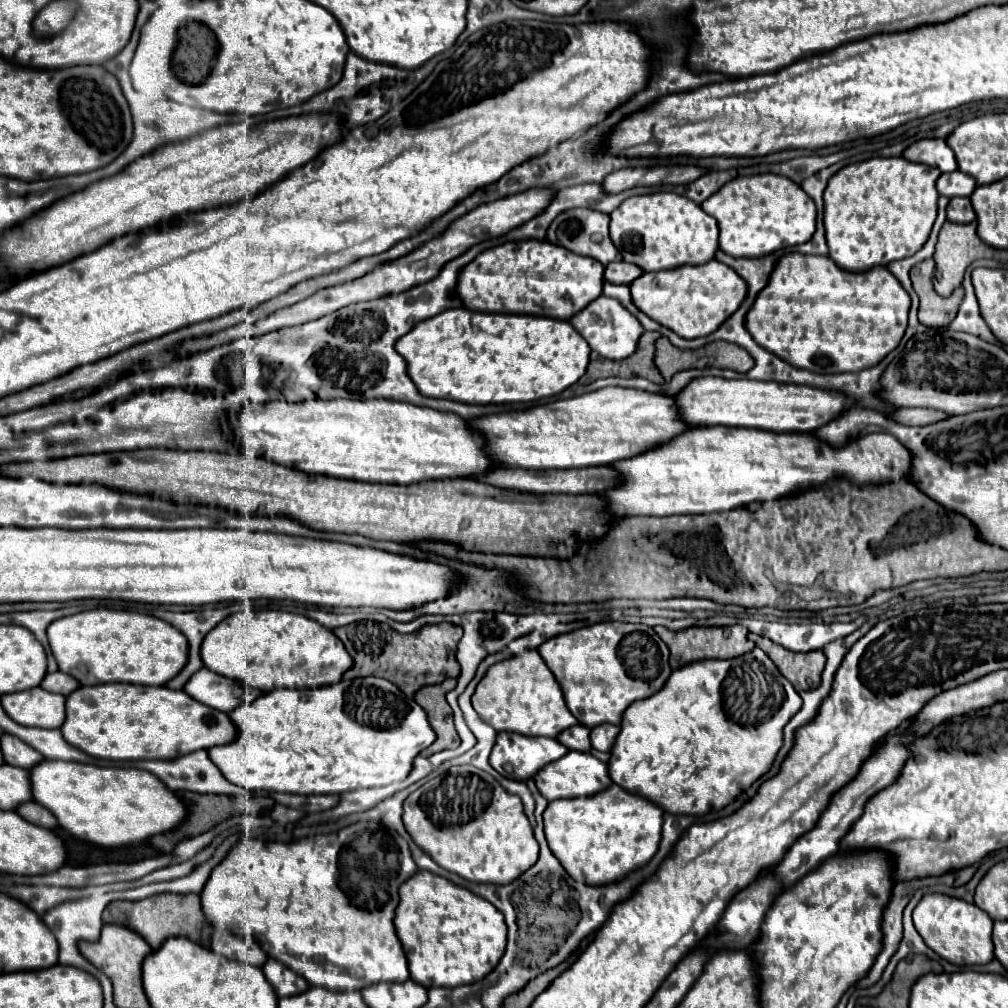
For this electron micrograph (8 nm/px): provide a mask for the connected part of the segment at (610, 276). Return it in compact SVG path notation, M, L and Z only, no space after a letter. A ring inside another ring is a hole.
M618 261L618 263L610 263L606 265L604 271L604 279L608 283L616 283L616 285L630 285L634 279L638 279L644 271L640 267L636 267L634 263L626 263L626 261Z

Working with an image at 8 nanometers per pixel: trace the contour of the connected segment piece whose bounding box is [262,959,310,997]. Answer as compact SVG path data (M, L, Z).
M268 959L268 963L262 967L264 977L268 983L274 987L278 997L288 997L288 995L300 995L300 991L306 991L310 985L296 973L292 973L286 965Z

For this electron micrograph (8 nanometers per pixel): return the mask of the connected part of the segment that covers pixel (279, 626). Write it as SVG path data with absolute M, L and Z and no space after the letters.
M240 611L226 617L218 627L214 627L202 643L202 661L210 671L216 671L234 681L252 685L262 691L272 691L276 687L296 689L314 685L332 685L342 679L342 675L352 667L352 657L346 653L342 641L322 627L320 623L284 611Z

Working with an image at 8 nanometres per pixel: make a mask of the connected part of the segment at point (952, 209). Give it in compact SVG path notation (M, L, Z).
M960 197L950 199L948 219L954 221L954 223L972 223L976 219L976 213L972 209L970 199L960 199Z

